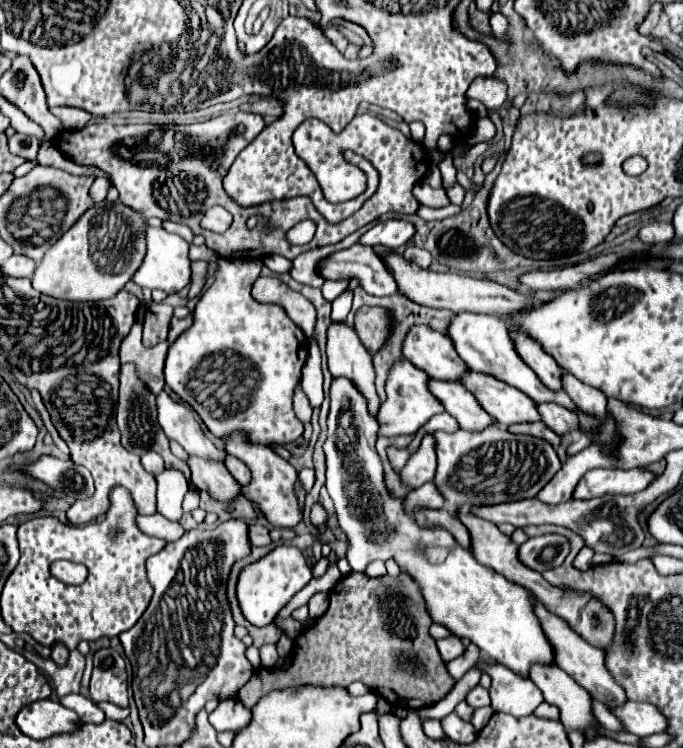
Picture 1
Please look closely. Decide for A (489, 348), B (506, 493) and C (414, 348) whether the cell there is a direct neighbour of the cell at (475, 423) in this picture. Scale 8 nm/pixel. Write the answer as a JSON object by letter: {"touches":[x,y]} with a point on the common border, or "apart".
{"A":"apart","B":{"touches":[477,431]},"C":{"touches":[445,380]}}

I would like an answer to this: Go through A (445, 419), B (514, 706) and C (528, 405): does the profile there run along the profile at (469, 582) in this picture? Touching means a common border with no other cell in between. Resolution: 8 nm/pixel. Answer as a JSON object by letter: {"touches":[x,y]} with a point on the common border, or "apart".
{"A":"apart","B":{"touches":[512,671]},"C":"apart"}

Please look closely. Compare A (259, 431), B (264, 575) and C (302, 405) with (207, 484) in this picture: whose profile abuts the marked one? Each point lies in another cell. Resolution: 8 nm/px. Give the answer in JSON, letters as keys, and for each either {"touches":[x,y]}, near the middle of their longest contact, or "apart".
{"A":"apart","B":"apart","C":"apart"}

